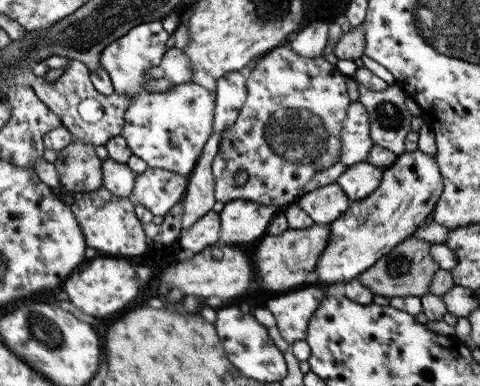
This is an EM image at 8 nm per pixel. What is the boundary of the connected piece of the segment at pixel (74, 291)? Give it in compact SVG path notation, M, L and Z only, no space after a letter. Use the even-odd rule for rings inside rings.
M112 258L90 260L84 270L74 272L65 280L64 287L70 302L90 316L110 316L126 308L140 292L134 268L124 260L112 260Z

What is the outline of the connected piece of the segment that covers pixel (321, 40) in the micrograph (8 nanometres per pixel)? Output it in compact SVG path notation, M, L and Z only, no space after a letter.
M318 21L296 31L287 41L287 45L308 58L322 57L321 53L328 42L329 23Z

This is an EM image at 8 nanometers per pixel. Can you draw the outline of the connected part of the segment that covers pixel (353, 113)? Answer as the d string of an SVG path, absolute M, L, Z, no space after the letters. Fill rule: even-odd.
M358 101L349 104L348 113L341 131L341 157L347 167L367 160L375 146L370 137L370 122L364 105Z

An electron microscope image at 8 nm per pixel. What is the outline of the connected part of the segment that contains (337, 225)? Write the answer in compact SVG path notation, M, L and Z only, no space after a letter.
M419 149L404 152L387 168L380 187L370 196L353 201L340 218L330 224L329 241L320 255L315 271L318 285L346 284L404 243L422 224L429 221L443 189L439 164L435 157Z

